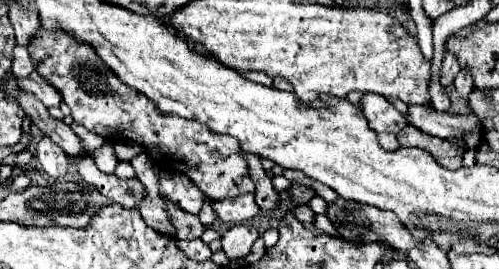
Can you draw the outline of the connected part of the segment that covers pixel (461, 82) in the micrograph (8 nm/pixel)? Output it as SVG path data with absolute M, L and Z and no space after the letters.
M461 70L459 74L457 74L457 78L455 78L455 90L461 94L461 97L468 103L469 94L471 94L471 90L473 90L473 78L471 78L471 74L467 72L467 70Z

